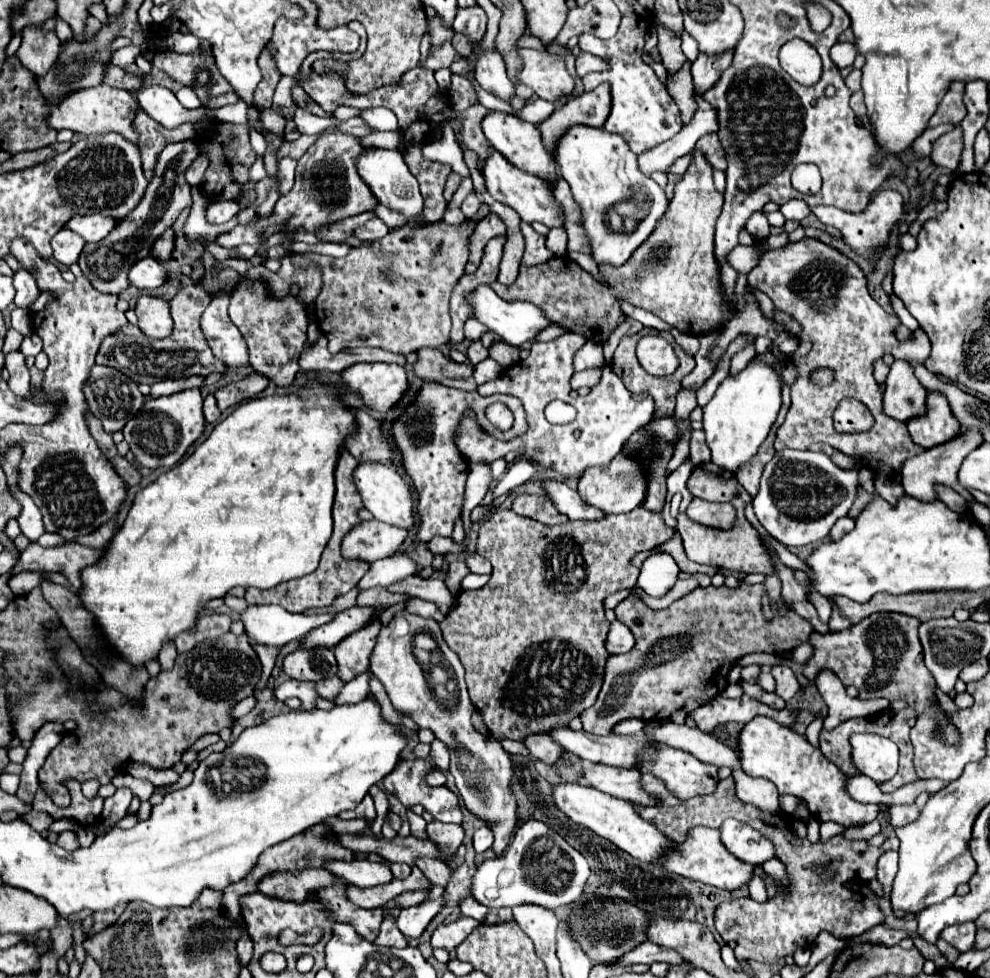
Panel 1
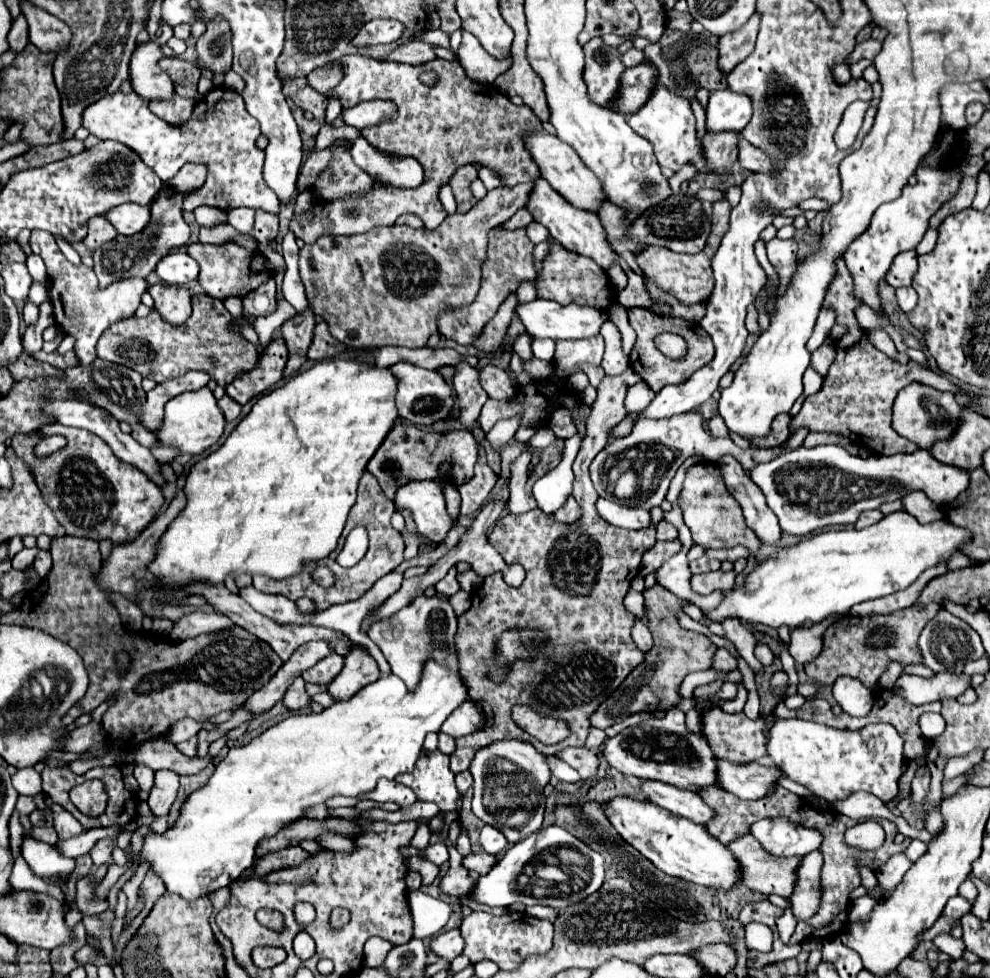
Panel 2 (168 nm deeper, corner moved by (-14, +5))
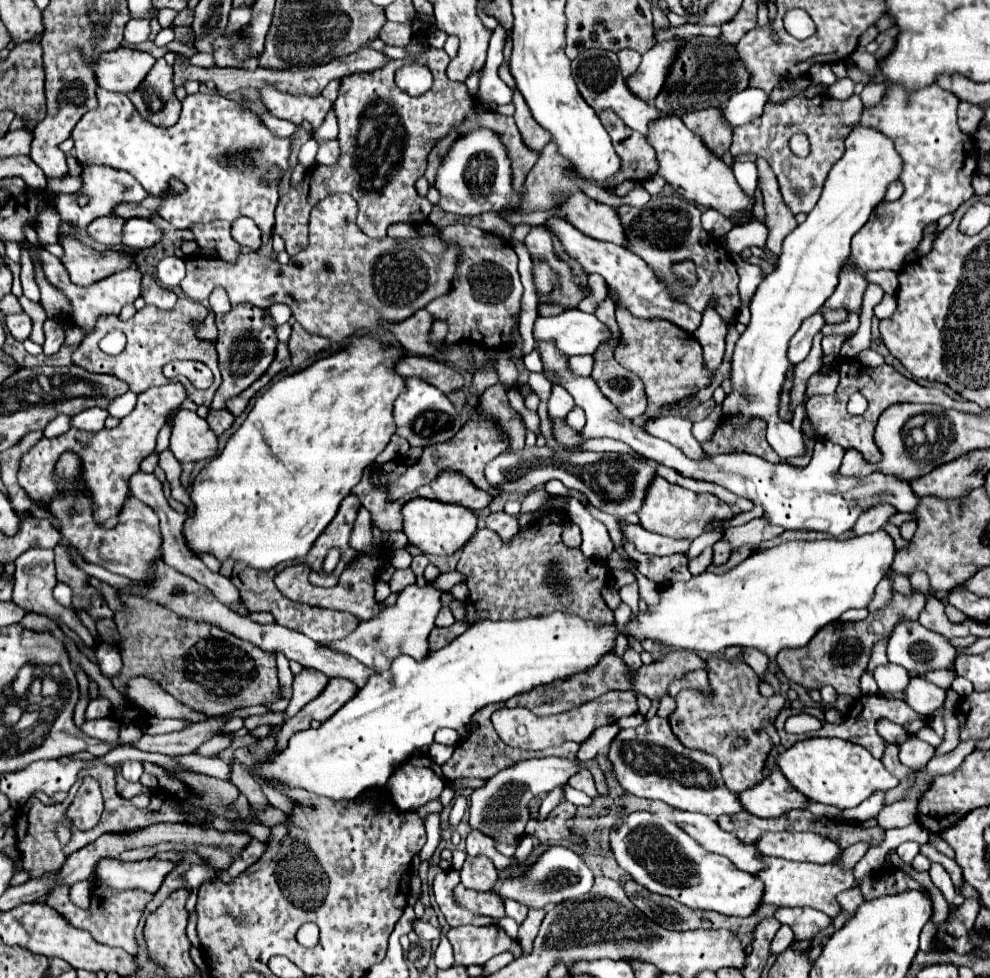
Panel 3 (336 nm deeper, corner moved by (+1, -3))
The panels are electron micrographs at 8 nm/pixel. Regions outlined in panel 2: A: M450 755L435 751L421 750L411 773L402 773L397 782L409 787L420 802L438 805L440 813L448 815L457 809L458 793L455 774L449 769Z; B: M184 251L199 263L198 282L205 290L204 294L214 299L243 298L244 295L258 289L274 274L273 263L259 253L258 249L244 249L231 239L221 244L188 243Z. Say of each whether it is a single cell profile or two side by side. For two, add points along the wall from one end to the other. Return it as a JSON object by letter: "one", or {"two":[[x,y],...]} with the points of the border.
{"A":"one","B":"one"}

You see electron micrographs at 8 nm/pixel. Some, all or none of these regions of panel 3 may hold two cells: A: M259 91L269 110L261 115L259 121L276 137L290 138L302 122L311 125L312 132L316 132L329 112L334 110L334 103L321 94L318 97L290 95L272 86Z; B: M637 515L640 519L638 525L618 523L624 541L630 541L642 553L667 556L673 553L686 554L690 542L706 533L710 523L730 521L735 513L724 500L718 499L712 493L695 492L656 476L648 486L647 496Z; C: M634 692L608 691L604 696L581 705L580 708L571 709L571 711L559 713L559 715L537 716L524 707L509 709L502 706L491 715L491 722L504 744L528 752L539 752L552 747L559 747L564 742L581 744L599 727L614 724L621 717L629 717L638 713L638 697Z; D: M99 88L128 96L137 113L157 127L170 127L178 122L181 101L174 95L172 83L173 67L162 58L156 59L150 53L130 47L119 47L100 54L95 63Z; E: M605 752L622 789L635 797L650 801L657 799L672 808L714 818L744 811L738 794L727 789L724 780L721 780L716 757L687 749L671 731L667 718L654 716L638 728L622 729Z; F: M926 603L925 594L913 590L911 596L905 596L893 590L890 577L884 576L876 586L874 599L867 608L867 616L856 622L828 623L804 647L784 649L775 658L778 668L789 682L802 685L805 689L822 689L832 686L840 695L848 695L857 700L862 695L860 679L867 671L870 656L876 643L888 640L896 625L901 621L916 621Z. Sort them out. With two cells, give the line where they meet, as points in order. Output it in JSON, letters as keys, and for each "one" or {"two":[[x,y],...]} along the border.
{"A":{"two":[[268,112],[288,120],[296,126]]},"B":{"two":[[639,523],[643,528],[652,532],[690,541]]},"C":"one","D":{"two":[[156,61],[147,72],[139,87],[127,95]]},"E":"one","F":{"two":[[894,591],[885,607],[868,613]]}}

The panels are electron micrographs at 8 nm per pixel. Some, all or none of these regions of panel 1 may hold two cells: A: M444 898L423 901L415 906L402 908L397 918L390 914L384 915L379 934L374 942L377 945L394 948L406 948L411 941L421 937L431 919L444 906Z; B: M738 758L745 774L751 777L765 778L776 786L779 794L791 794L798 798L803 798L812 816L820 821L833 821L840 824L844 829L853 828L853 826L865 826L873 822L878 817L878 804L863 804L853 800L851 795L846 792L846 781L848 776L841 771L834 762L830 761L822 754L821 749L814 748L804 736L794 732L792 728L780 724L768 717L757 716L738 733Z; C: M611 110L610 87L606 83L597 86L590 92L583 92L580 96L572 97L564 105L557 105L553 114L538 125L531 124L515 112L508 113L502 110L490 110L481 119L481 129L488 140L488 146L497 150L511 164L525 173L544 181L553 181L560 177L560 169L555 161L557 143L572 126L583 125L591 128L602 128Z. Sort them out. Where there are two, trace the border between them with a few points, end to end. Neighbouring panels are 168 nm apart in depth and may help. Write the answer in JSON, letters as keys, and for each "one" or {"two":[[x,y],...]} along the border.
{"A":{"two":[[396,919],[396,927],[411,940]]},"B":"one","C":{"two":[[538,125],[540,140],[554,160]]}}

